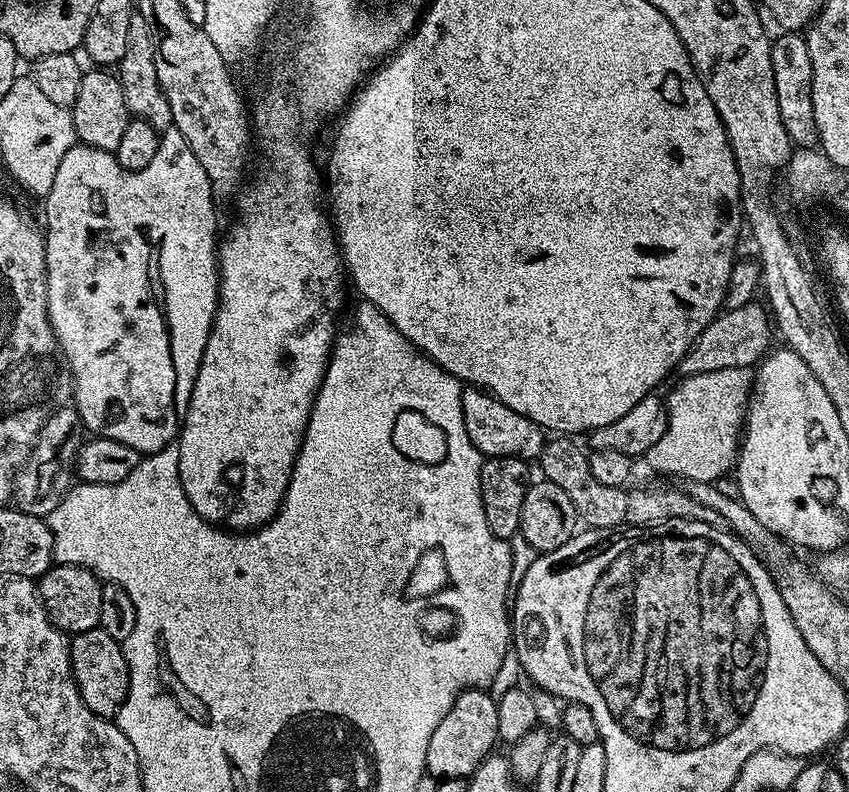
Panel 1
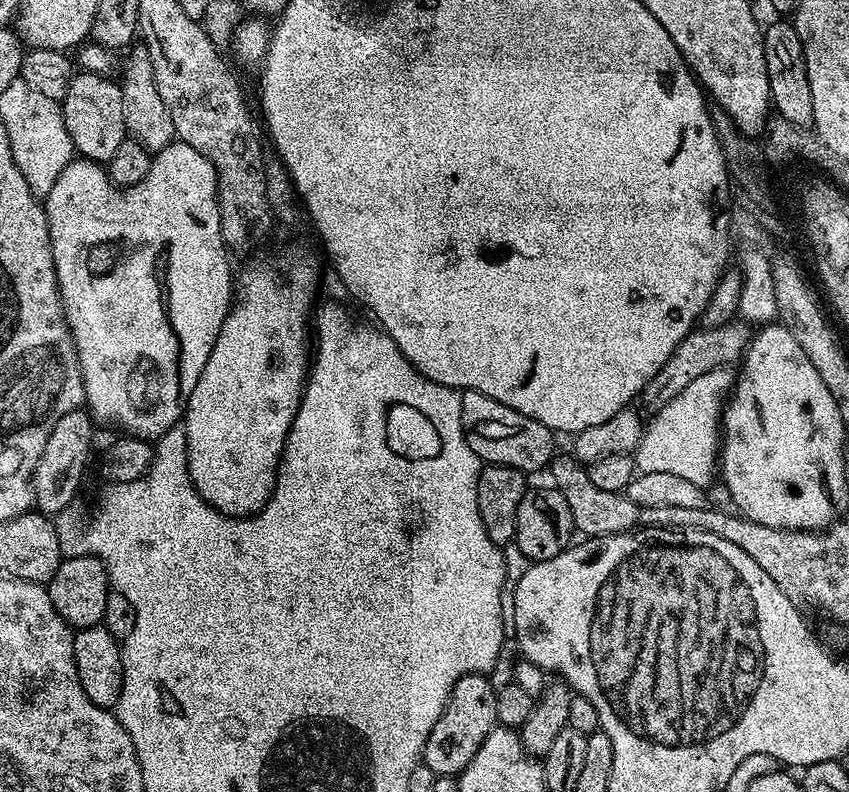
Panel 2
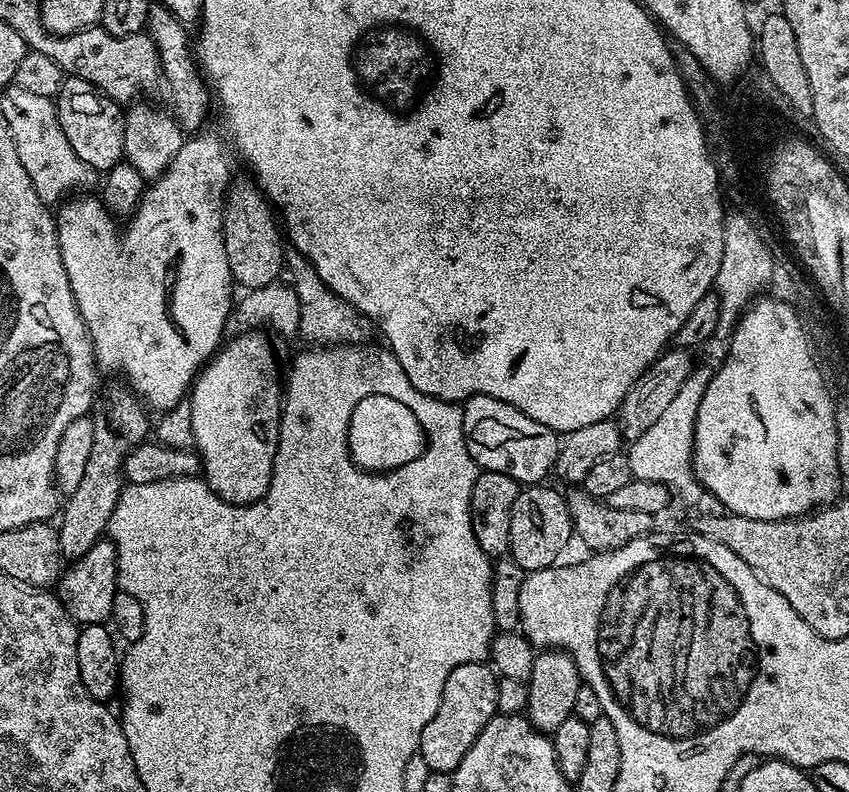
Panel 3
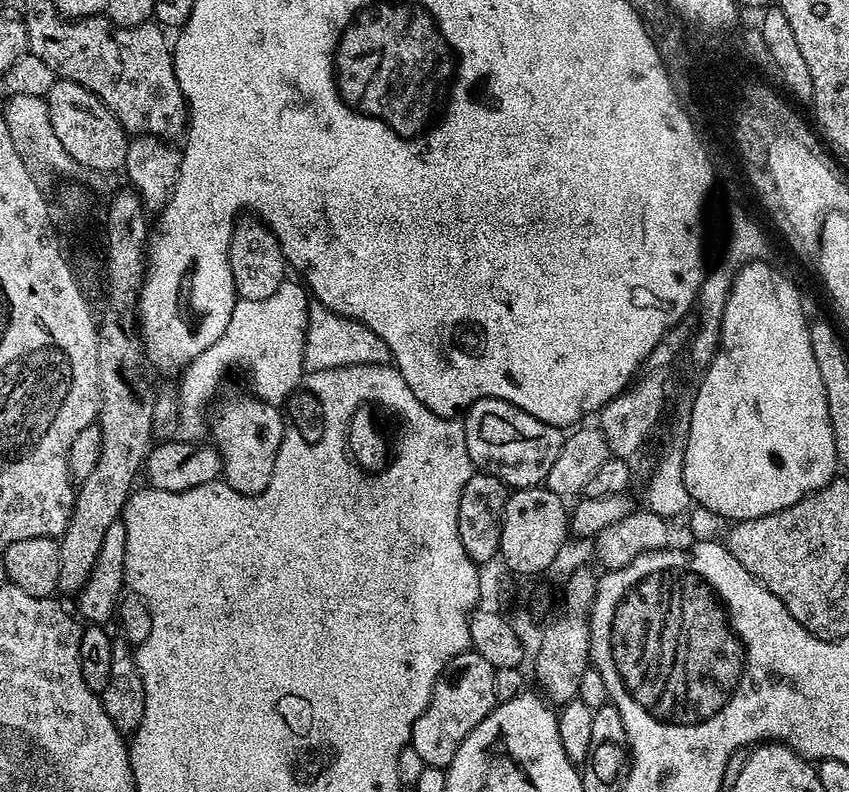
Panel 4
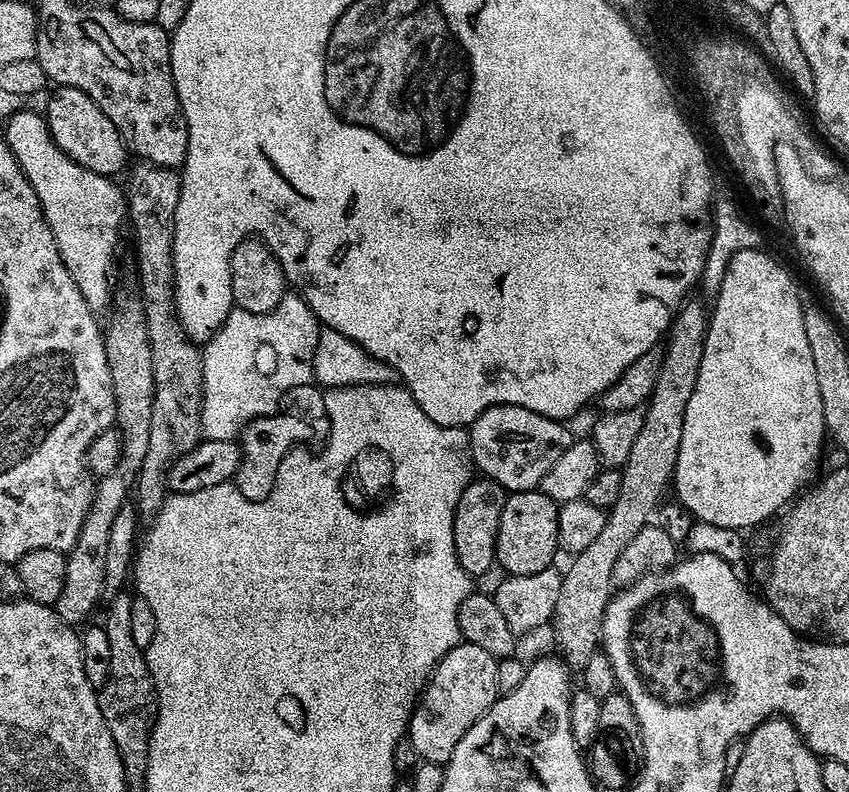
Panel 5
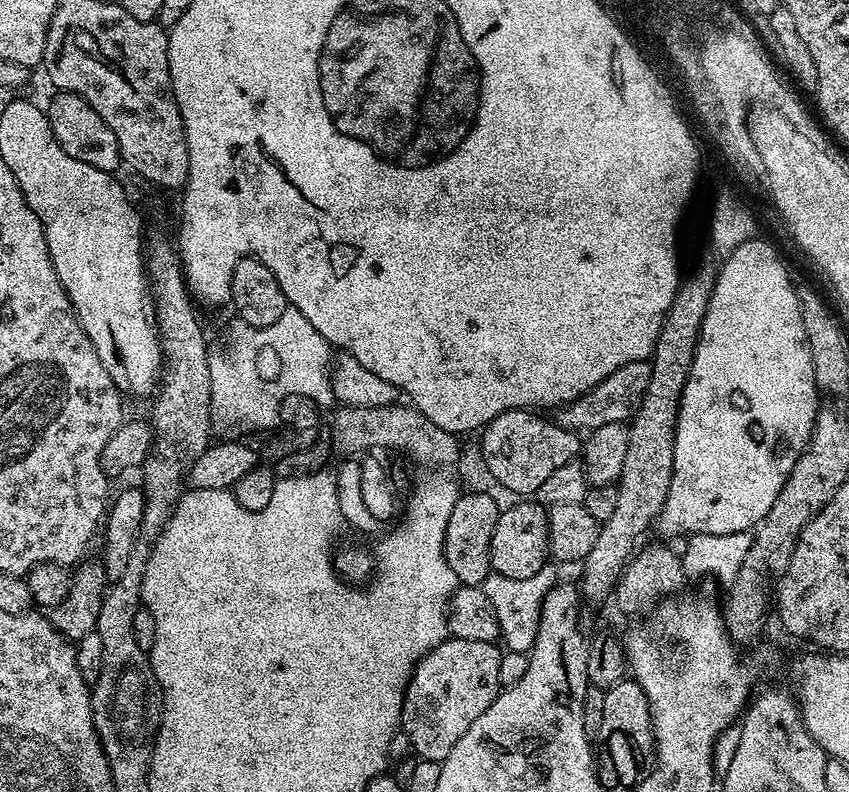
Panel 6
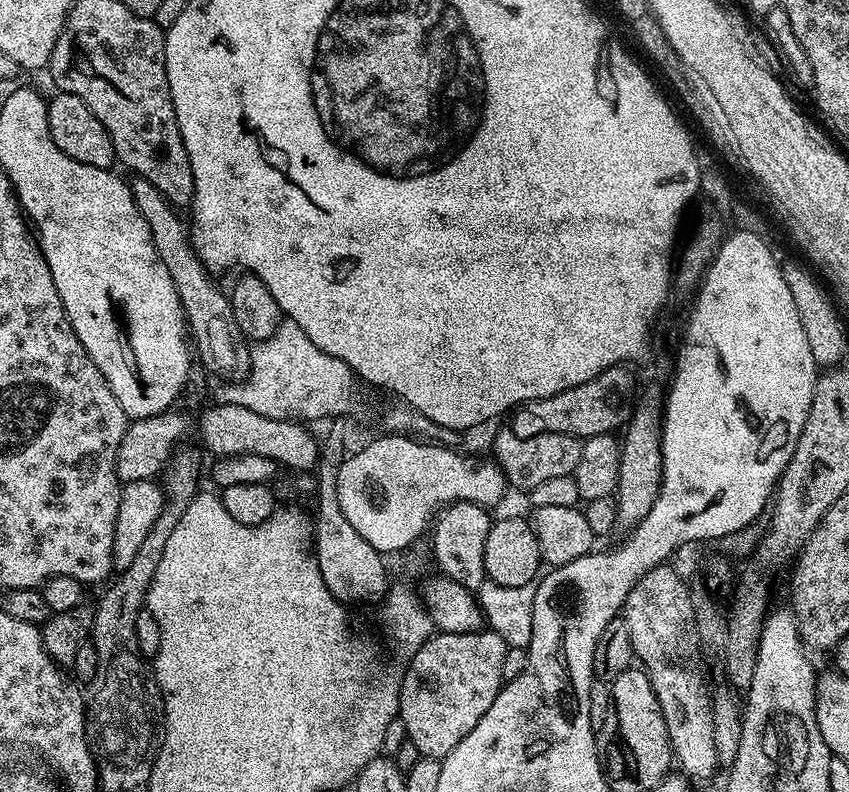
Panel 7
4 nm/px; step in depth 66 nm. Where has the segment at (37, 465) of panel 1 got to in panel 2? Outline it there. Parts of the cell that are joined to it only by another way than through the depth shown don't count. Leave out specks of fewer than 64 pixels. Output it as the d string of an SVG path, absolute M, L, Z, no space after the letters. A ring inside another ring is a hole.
M77 410L60 419L46 442L46 450L34 473L34 504L39 511L60 514L67 509L64 507L75 498L76 491L80 488L80 476L76 471L87 466L88 451L93 451L93 448L94 421L87 411ZM68 468L72 472L68 472Z

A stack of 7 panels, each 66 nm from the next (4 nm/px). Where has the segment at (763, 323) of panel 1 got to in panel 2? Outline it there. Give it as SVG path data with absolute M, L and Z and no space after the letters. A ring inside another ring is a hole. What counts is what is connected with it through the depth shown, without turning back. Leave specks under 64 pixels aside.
M733 322L716 328L693 330L678 344L665 365L658 370L658 374L644 387L640 395L641 401L644 400L650 411L657 412L666 402L670 402L671 398L677 397L699 375L706 374L709 370L731 367L732 363L733 365L739 363L751 343L752 330L749 329L751 327L747 323Z

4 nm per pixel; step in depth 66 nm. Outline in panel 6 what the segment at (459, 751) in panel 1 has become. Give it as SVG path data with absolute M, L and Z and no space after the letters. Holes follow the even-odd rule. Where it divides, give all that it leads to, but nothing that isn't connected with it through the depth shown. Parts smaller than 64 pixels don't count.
M449 638L434 650L430 650L420 659L412 677L408 683L408 689L404 695L404 705L400 722L403 735L408 737L411 751L422 760L443 761L458 746L458 738L486 714L486 710L500 695L502 689L498 682L498 662L500 661L501 649L490 641L462 641Z

